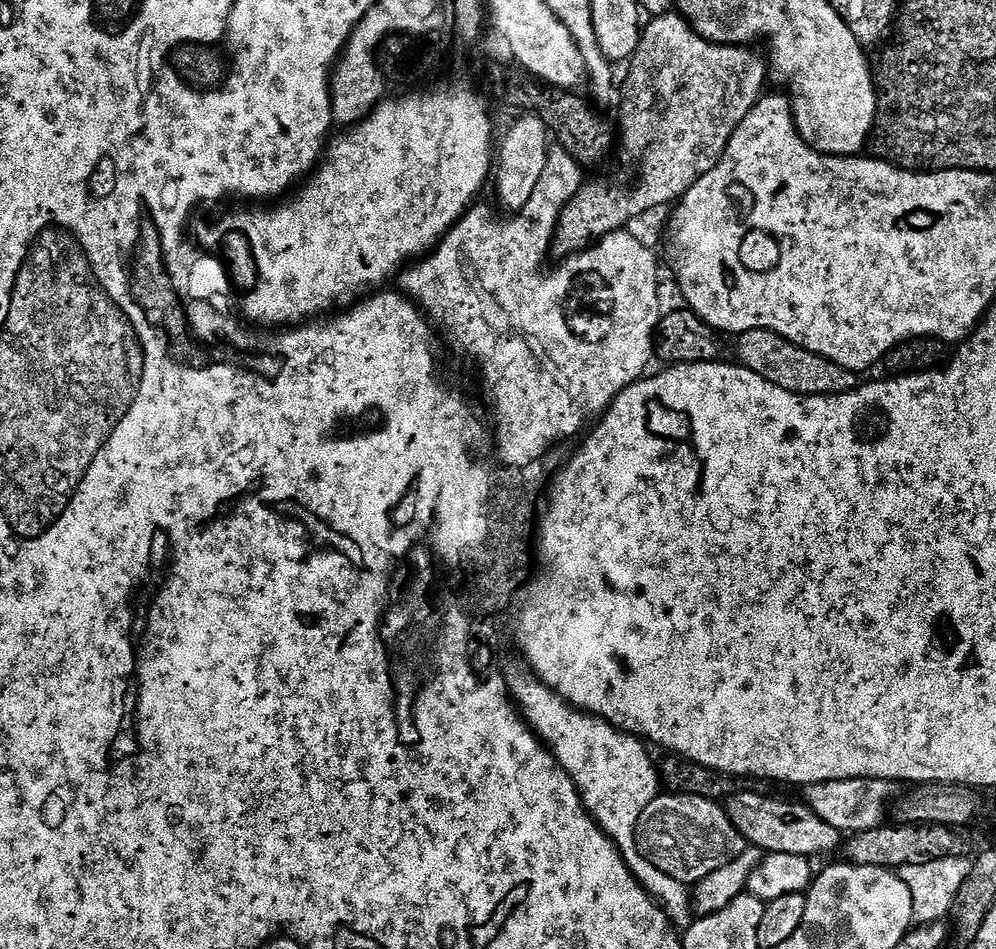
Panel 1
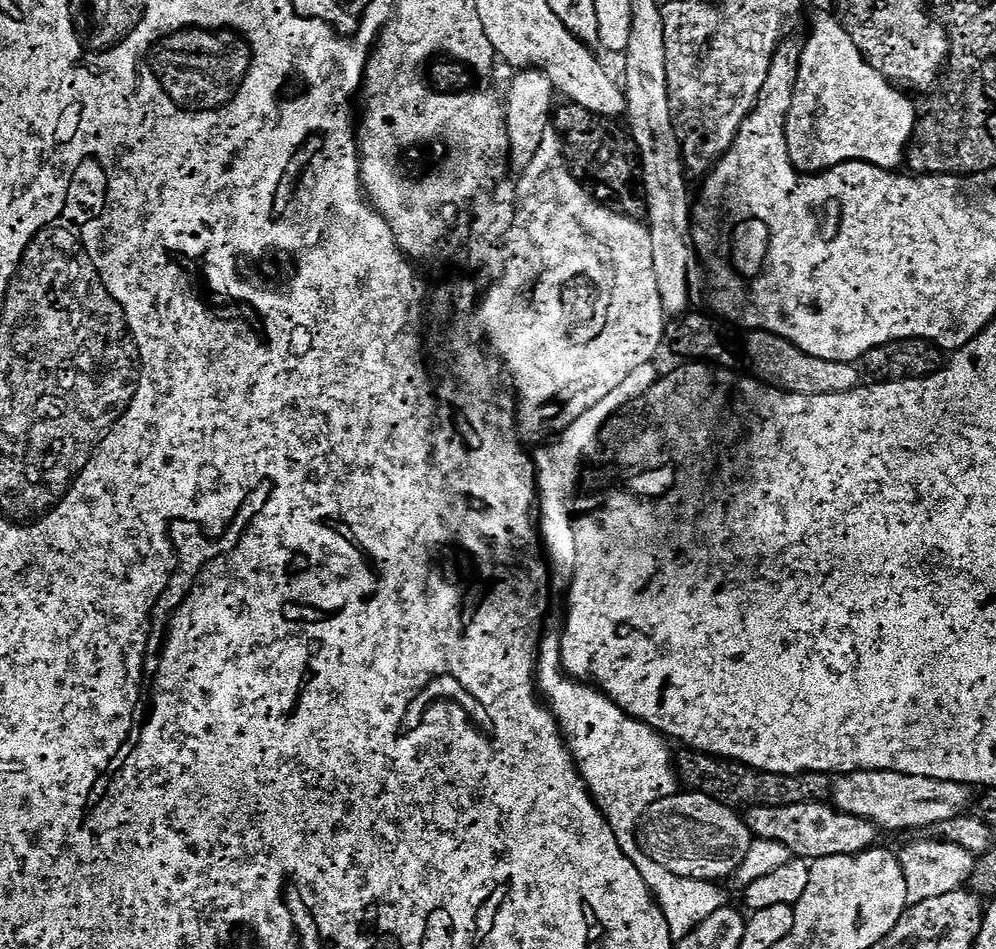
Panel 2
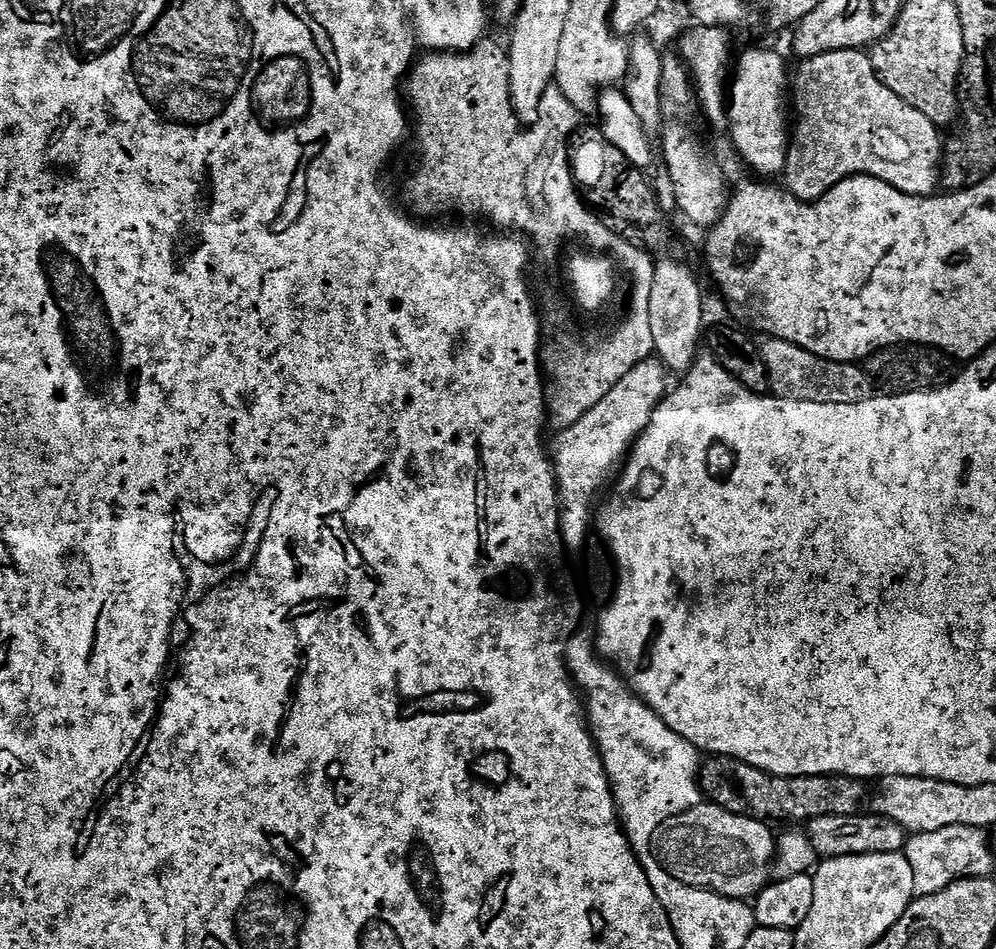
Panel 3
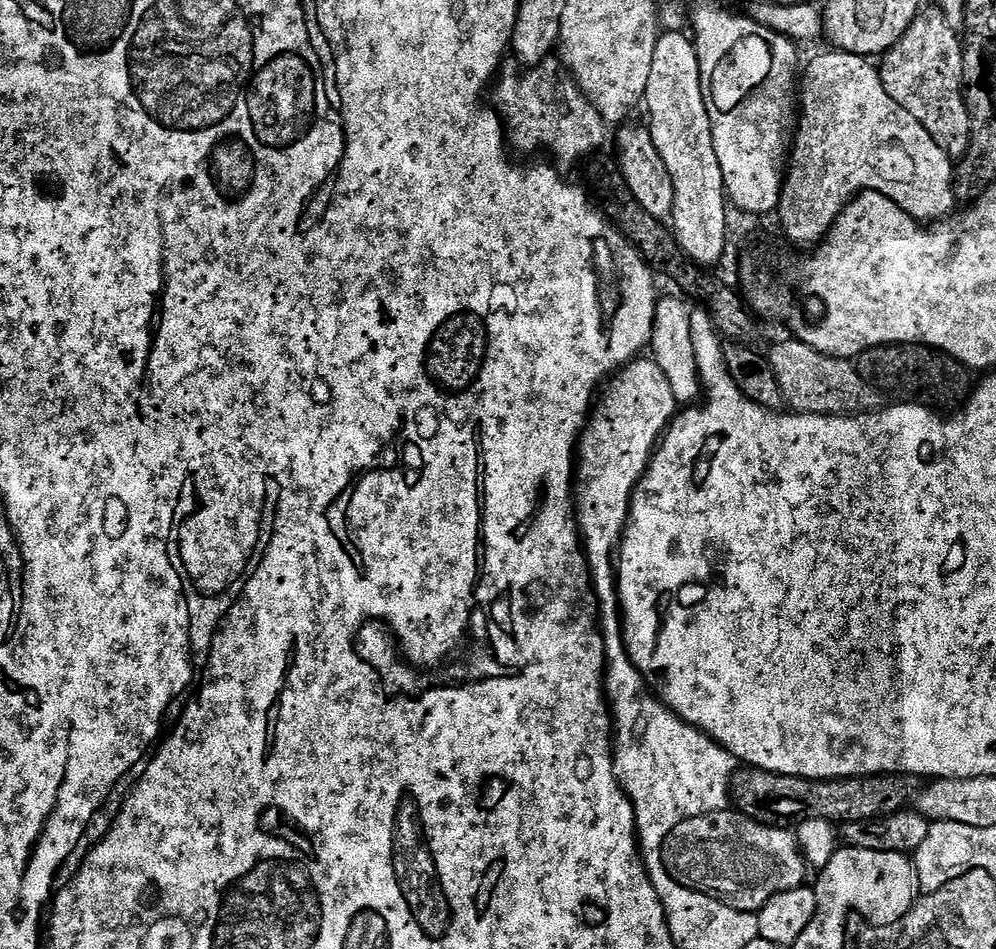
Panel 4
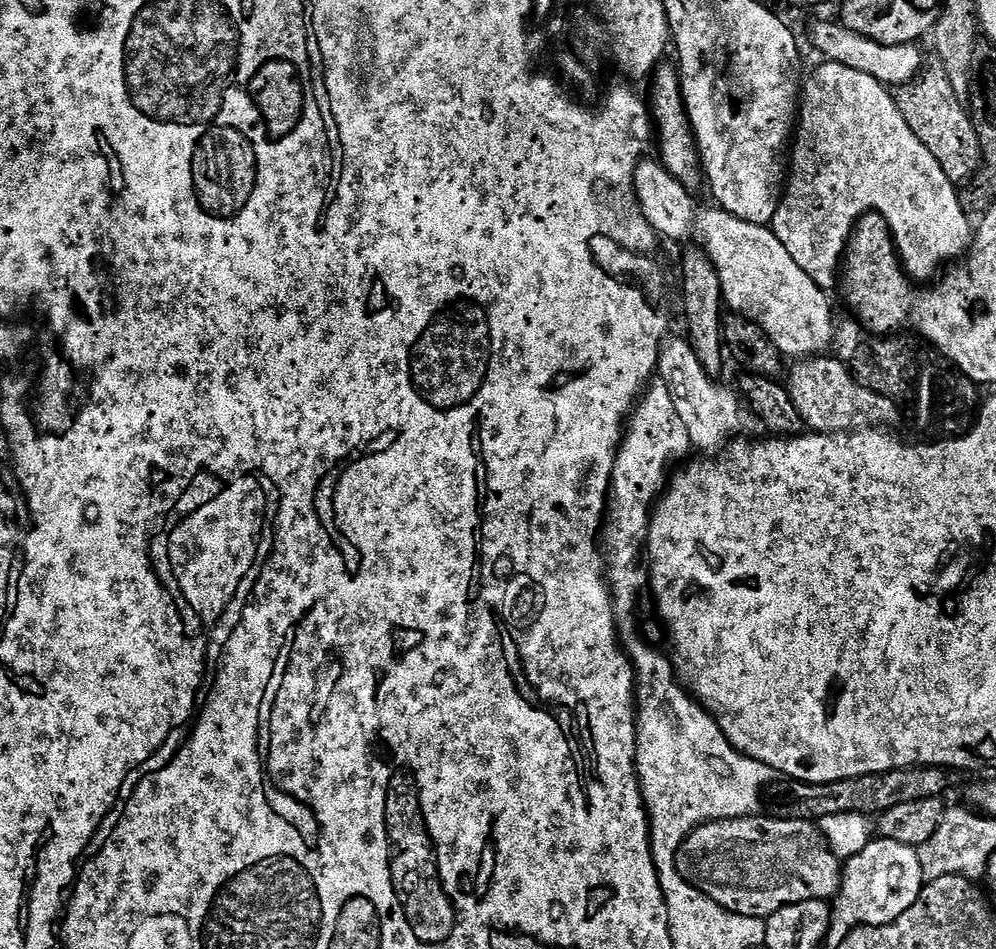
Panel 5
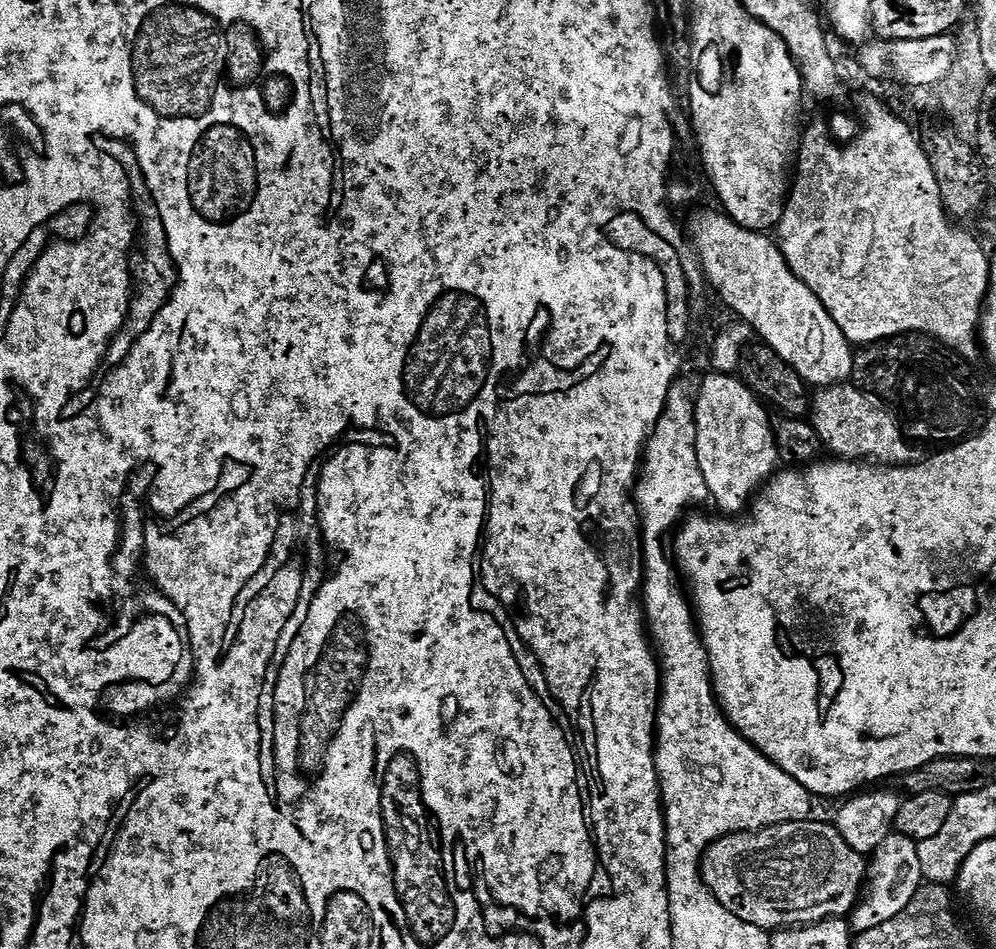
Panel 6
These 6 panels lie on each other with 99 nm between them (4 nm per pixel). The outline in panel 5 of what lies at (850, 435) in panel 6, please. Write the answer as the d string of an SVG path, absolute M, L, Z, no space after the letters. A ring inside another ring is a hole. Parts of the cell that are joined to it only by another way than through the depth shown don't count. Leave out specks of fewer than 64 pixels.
M827 357L804 358L791 365L786 376L786 387L798 414L802 414L805 425L816 434L843 434L861 430L880 430L892 426L902 415L901 409L890 398L866 390L852 376L852 369L840 360Z

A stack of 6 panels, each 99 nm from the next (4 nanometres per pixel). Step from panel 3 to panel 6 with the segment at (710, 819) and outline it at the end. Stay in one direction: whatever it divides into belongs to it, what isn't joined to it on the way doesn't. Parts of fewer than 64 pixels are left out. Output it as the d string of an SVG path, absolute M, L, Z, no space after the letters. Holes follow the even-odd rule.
M809 818L786 822L785 824L771 824L769 828L763 828L757 832L735 832L729 836L718 838L706 849L703 858L700 860L700 877L704 879L705 886L714 894L714 898L718 898L718 902L722 902L722 906L726 906L726 910L730 910L730 914L742 918L742 922L750 922L756 928L779 930L785 926L795 925L797 923L796 916L802 915L803 912L816 911L815 915L820 918L827 917L832 913L835 913L840 918L847 917L855 909L856 905L861 903L870 864L866 859L865 853L854 850L846 842L846 838L842 838L842 834L837 830L835 823L828 822L828 824L823 824L822 821L816 819Z

